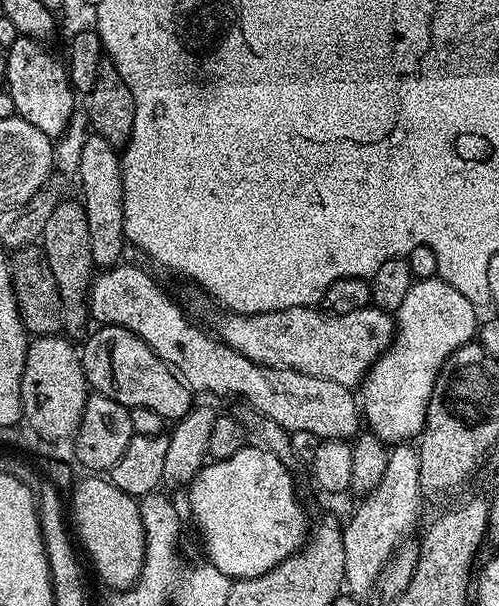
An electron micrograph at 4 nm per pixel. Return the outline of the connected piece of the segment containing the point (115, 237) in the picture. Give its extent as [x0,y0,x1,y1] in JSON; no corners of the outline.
[76,135,128,270]

